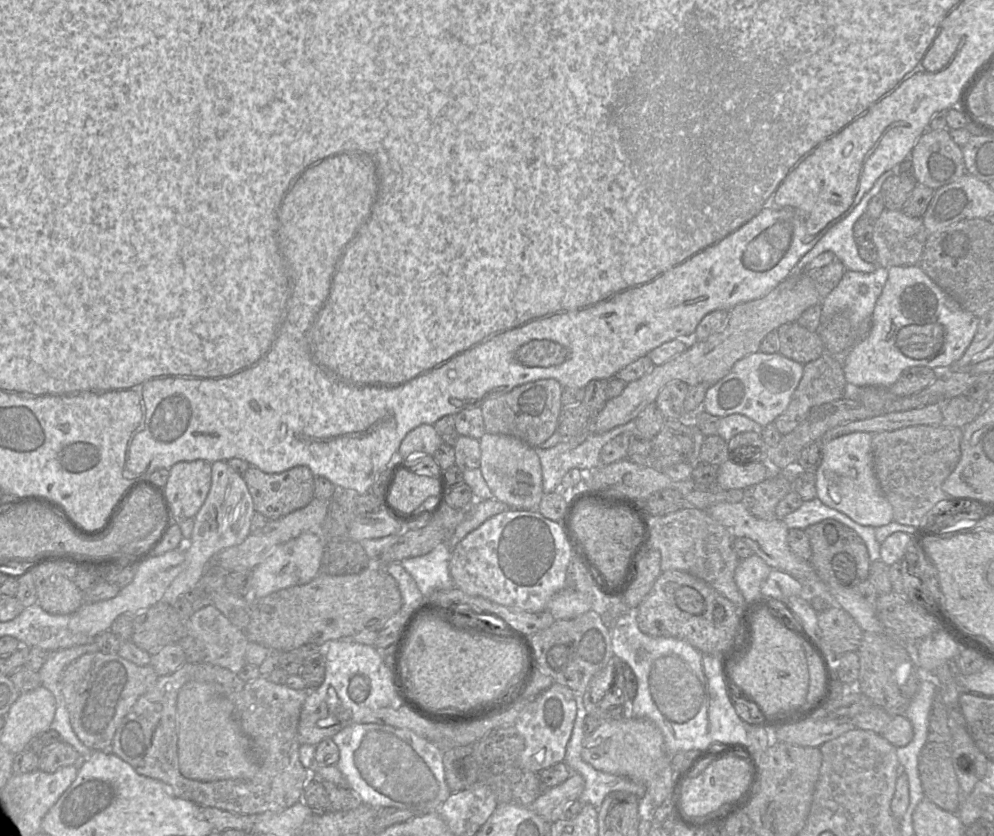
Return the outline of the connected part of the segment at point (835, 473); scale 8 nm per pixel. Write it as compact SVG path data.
M853 432L824 442L823 459L815 471L817 497L856 523L874 528L893 520L893 507L886 498L874 470L872 435Z

